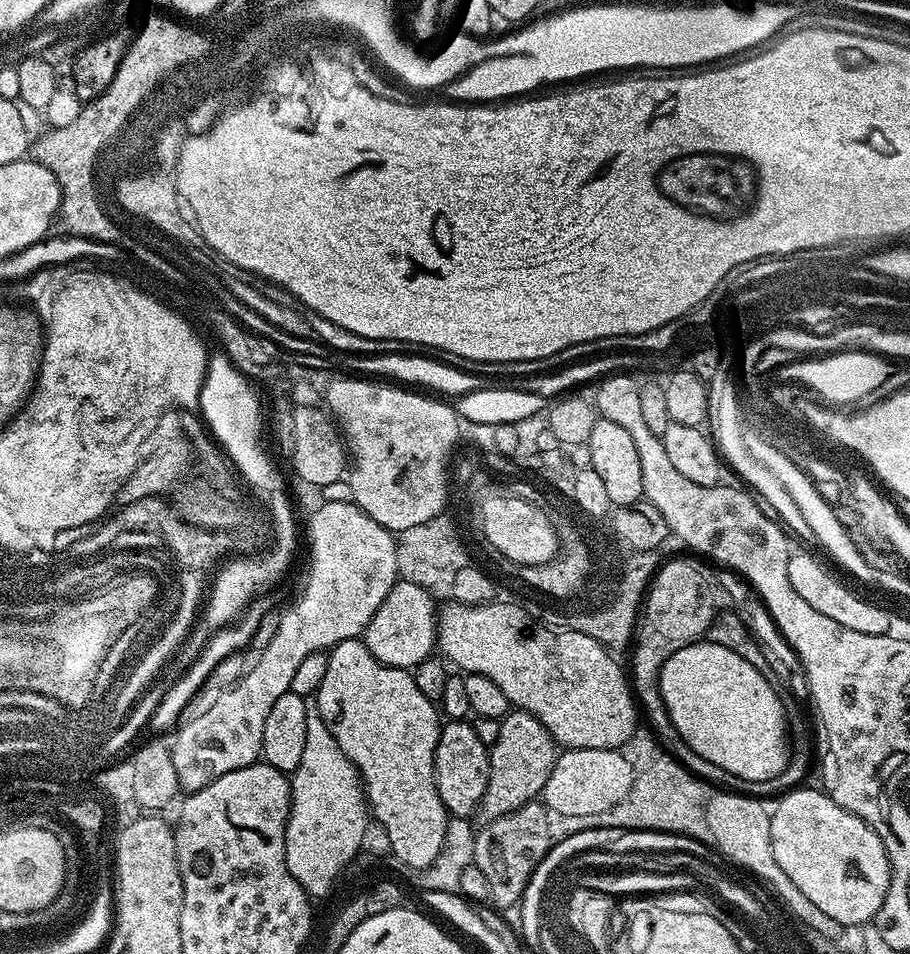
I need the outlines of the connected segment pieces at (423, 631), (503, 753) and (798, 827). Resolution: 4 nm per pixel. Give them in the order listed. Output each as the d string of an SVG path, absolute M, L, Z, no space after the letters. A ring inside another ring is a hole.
M397 579L395 586L382 598L382 606L370 618L363 634L363 642L386 666L395 668L415 669L417 664L429 659L437 647L436 621L438 619L438 604L435 604L433 593L421 584L412 580ZM433 648L433 652L432 652Z
M519 710L509 711L508 715L500 721L498 742L490 745L490 755L488 757L490 774L488 775L486 794L480 799L479 815L484 815L483 819L485 821L497 820L500 816L505 816L514 810L518 810L523 804L533 803L546 786L557 755L558 745L556 739L552 737L550 730L546 730L546 726L542 726L542 722L538 718L534 718L534 714Z
M800 786L783 793L776 802L770 812L770 838L774 858L786 870L786 878L826 918L834 918L841 926L875 921L892 877L882 838L862 818L842 810L827 791Z

